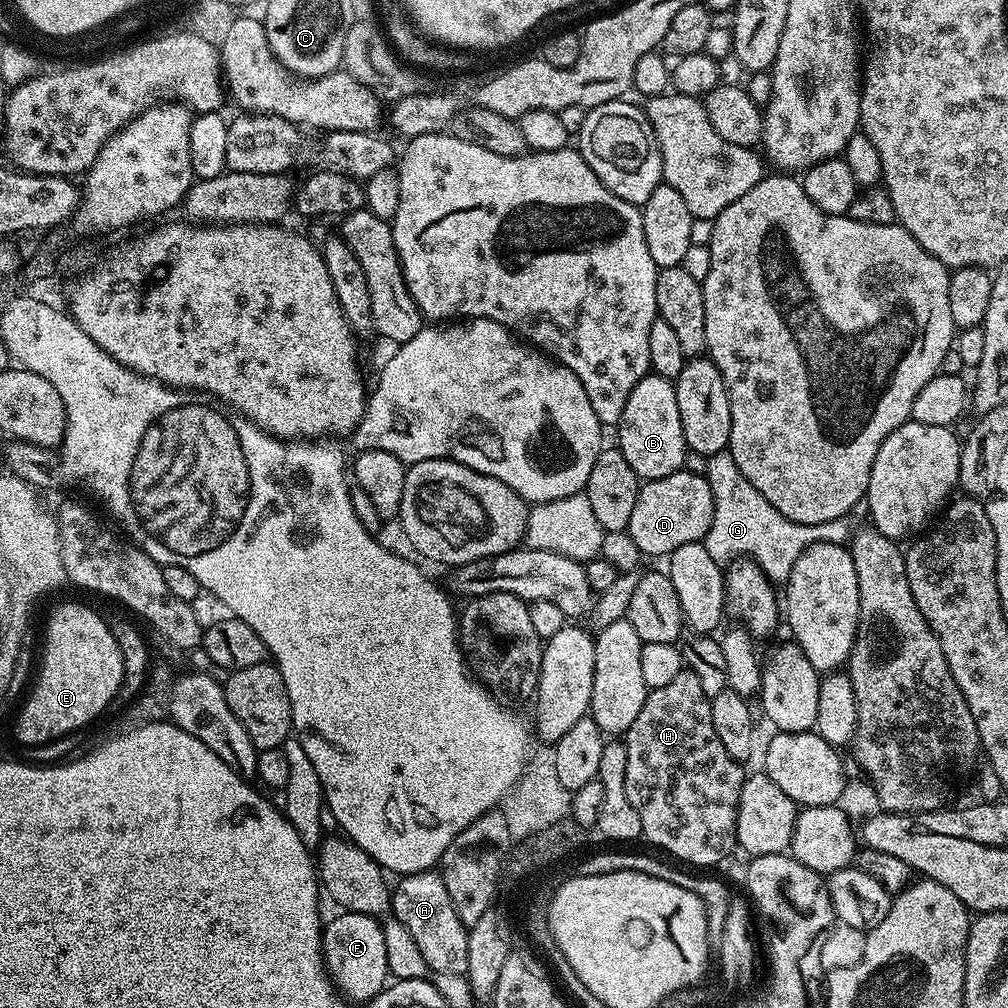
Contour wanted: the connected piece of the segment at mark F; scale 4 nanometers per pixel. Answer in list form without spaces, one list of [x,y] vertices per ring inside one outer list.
[[[341,911],[338,915],[340,916],[334,917],[329,924],[327,921],[322,928],[324,966],[341,997],[349,1001],[370,1002],[384,991],[390,980],[381,921],[366,913]]]

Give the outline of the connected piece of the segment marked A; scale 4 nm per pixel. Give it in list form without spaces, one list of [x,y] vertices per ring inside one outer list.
[[[429,870],[403,877],[399,883],[391,889],[391,915],[406,926],[429,969],[433,973],[465,975],[469,929],[465,928],[454,910],[454,902],[446,892],[444,877],[439,871]]]

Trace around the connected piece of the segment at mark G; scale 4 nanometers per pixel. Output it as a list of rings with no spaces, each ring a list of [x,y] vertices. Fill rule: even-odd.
[[[727,450],[708,457],[708,465],[703,476],[707,478],[714,498],[714,518],[710,522],[710,530],[702,542],[706,546],[706,550],[710,550],[710,558],[714,558],[714,562],[718,562],[721,566],[727,565],[737,558],[747,558],[749,561],[755,562],[768,575],[769,580],[787,582],[790,578],[790,570],[794,570],[794,562],[798,558],[798,554],[802,554],[802,550],[806,550],[818,542],[844,544],[854,531],[853,525],[848,525],[847,519],[818,522],[817,524],[790,522],[790,518],[778,514],[778,510],[774,510],[774,506],[770,506],[770,502],[766,502],[766,498],[762,498],[762,494],[758,494],[758,490],[754,490],[754,486],[750,486],[750,482],[746,482],[746,478],[742,478],[742,470],[738,470],[734,458]]]

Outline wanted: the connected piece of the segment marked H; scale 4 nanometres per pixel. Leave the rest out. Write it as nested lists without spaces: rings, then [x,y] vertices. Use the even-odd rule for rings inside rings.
[[[689,670],[679,672],[666,686],[649,691],[638,718],[634,718],[634,726],[622,736],[626,746],[626,798],[630,798],[634,810],[638,810],[638,818],[642,818],[643,839],[677,856],[672,857],[677,861],[685,860],[680,862],[700,870],[711,869],[708,868],[711,864],[726,859],[728,851],[737,847],[738,798],[746,775],[745,765],[730,758],[726,746],[718,739],[714,721],[710,719],[711,705],[697,675]]]

